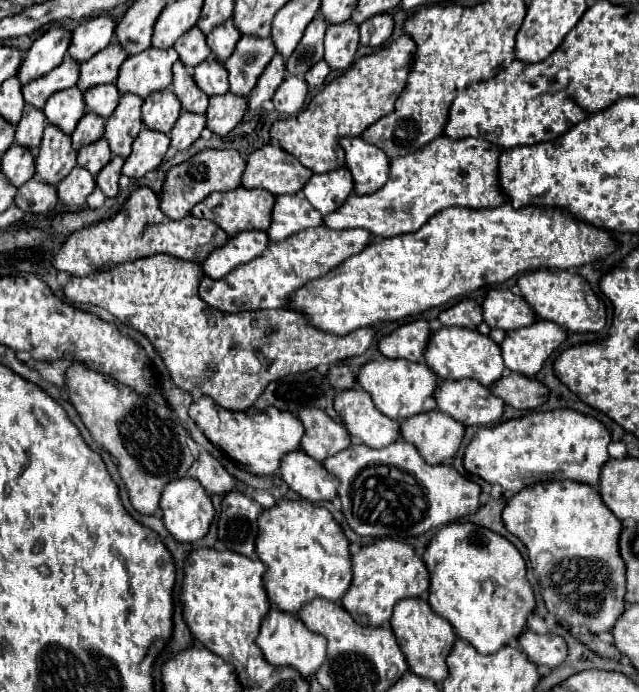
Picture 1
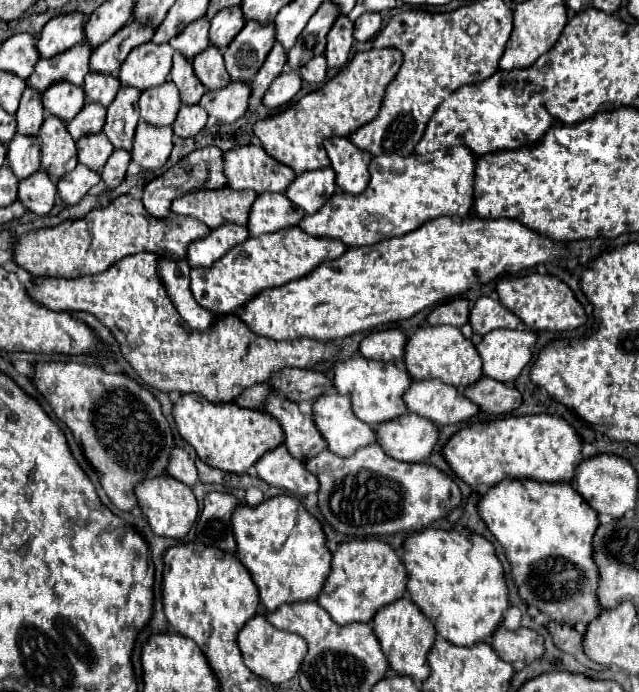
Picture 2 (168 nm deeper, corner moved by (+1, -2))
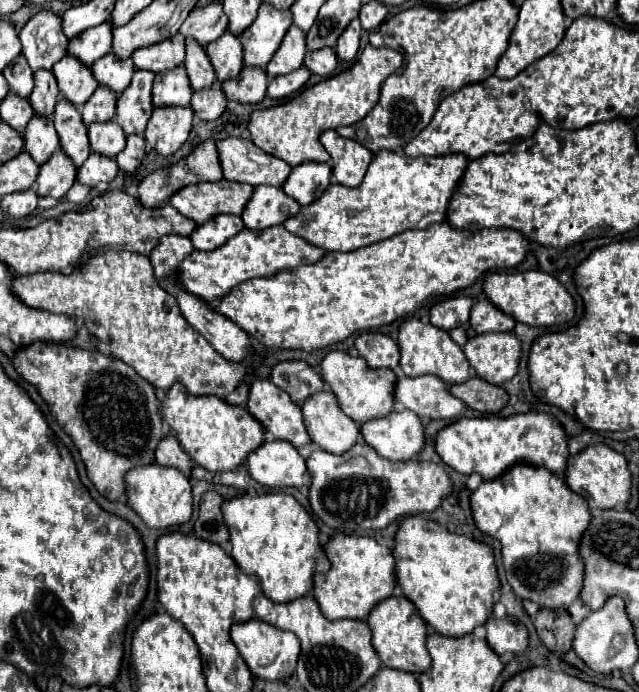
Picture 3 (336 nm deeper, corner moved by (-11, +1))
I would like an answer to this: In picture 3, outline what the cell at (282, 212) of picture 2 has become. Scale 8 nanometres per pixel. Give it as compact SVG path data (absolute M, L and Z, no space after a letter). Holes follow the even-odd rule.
M256 186L240 218L244 220L246 228L264 230L264 228L282 224L286 218L294 216L298 210L300 210L300 204L294 198L286 196L282 188Z

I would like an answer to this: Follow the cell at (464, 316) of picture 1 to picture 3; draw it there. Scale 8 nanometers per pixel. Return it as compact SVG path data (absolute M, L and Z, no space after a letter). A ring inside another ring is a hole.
M452 296L436 302L430 308L430 322L440 330L452 330L456 326L464 326L470 318L472 298L468 296Z

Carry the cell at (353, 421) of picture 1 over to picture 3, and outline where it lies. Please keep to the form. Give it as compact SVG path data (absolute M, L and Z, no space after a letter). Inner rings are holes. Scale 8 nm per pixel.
M332 392L312 394L300 410L308 436L318 448L330 454L344 454L360 440L360 426L344 416Z

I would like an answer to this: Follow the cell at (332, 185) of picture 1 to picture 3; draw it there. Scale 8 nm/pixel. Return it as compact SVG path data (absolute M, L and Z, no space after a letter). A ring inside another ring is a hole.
M302 162L300 166L292 168L290 176L282 184L282 190L300 202L300 206L308 206L316 198L322 196L322 192L330 184L332 170L328 164L322 162Z

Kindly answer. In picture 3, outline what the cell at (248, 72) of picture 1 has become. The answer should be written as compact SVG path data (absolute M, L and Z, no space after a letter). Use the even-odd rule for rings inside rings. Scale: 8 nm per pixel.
M262 4L258 18L240 34L240 42L244 46L244 62L248 66L266 68L290 24L290 10L272 10L272 6Z

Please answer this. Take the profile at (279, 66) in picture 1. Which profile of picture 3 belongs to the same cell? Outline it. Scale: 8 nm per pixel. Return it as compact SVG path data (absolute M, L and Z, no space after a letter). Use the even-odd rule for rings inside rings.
M290 26L288 34L284 36L284 42L272 56L272 62L268 62L266 72L268 78L276 78L280 74L288 74L292 70L298 70L302 66L306 54L306 34L298 26Z

